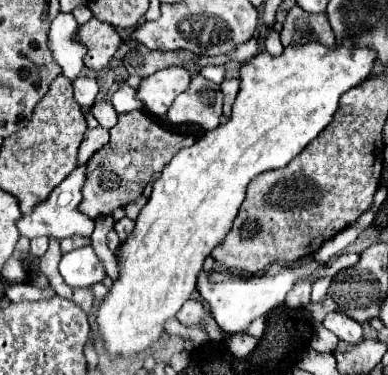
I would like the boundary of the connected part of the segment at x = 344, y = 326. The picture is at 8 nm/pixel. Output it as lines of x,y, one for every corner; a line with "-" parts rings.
329,313
323,321
325,329
329,329
331,333
335,333
341,341
347,341
347,343
359,343
363,339
363,329
361,325
347,317
347,315
341,315
341,313

